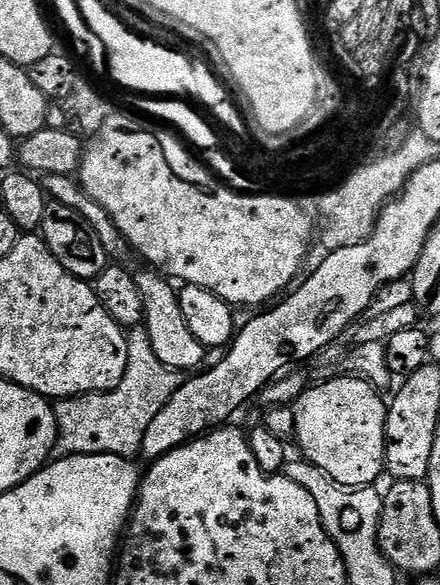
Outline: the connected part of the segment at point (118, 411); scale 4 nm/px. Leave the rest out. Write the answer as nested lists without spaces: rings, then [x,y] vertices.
[[[140,329],[133,330],[128,335],[128,368],[124,379],[114,390],[75,399],[61,399],[55,404],[59,454],[64,457],[69,455],[139,456],[150,421],[154,421],[154,417],[164,408],[169,397],[176,392],[177,386],[177,376],[158,361],[158,357],[152,352],[152,342],[147,334]]]

